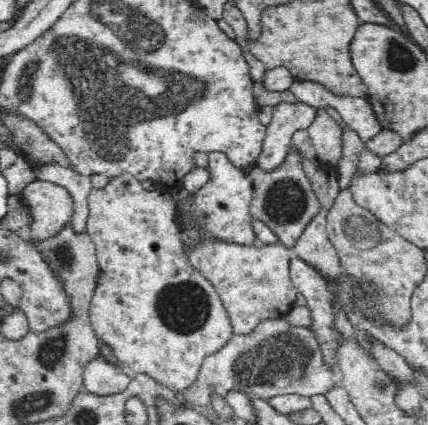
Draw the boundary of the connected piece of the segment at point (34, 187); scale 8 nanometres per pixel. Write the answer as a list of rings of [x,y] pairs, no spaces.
[[[36,179],[22,193],[33,217],[32,224],[24,234],[31,245],[58,234],[67,222],[71,222],[75,203],[63,186]]]

